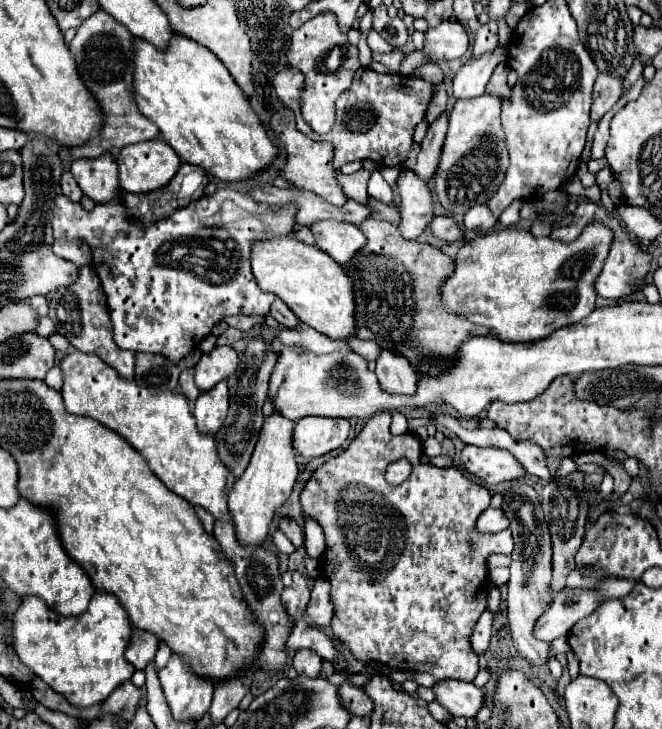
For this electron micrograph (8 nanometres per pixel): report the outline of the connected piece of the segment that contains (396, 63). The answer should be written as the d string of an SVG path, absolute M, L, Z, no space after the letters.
M402 51L372 53L372 57L374 57L374 61L380 61L380 63L384 63L386 67L390 67L392 73L398 73L398 67L400 67L400 63L402 63L402 59L404 59L404 53L402 53Z

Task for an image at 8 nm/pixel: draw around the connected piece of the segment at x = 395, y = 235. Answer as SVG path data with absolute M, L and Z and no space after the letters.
M368 199L368 203L374 213L360 223L368 243L352 257L352 263L346 269L356 293L358 337L372 339L388 351L396 351L396 347L404 343L400 353L414 365L414 371L440 371L440 367L456 355L456 347L460 347L464 339L488 335L490 331L488 327L468 323L468 319L444 311L440 287L444 279L452 275L454 259L430 243L404 239L396 227L396 223L400 223L400 213L394 205L376 199Z

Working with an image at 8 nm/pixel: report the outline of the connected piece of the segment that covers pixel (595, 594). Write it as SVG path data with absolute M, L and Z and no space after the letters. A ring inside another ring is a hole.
M602 579L602 581L600 581L598 585L594 585L594 587L574 587L574 589L564 587L564 589L560 591L560 595L554 597L552 607L538 619L534 633L536 633L536 637L542 639L542 641L554 641L554 639L558 639L558 637L566 635L566 633L574 627L576 621L588 617L604 599L624 597L624 595L628 595L628 593L632 591L632 587L634 587L634 579Z

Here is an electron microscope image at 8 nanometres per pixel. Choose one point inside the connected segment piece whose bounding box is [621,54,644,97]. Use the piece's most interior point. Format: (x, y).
(635, 71)

